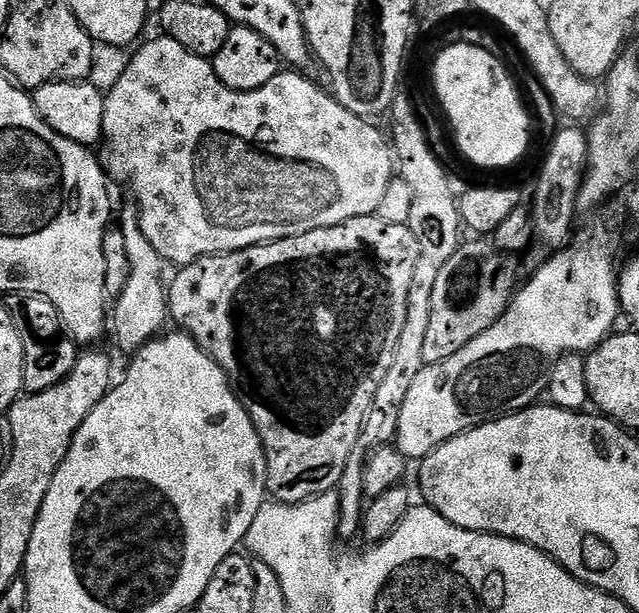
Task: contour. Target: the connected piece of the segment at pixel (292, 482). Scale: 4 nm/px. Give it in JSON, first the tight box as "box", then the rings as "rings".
{"box":[167,214,419,504],"rings":[[[376,214],[351,218],[339,226],[327,226],[311,230],[307,234],[288,236],[273,240],[269,244],[256,244],[238,252],[224,252],[218,256],[201,256],[195,262],[180,269],[175,284],[167,289],[169,294],[169,315],[178,329],[200,341],[200,346],[214,362],[225,371],[230,382],[235,381],[235,391],[241,397],[241,405],[247,410],[267,458],[267,492],[274,501],[283,504],[301,504],[325,492],[332,492],[343,478],[343,470],[359,442],[363,430],[363,418],[371,410],[371,398],[379,390],[399,334],[403,334],[403,322],[407,318],[407,294],[411,294],[411,278],[415,278],[415,262],[419,262],[419,245],[408,224],[383,222]]]}

